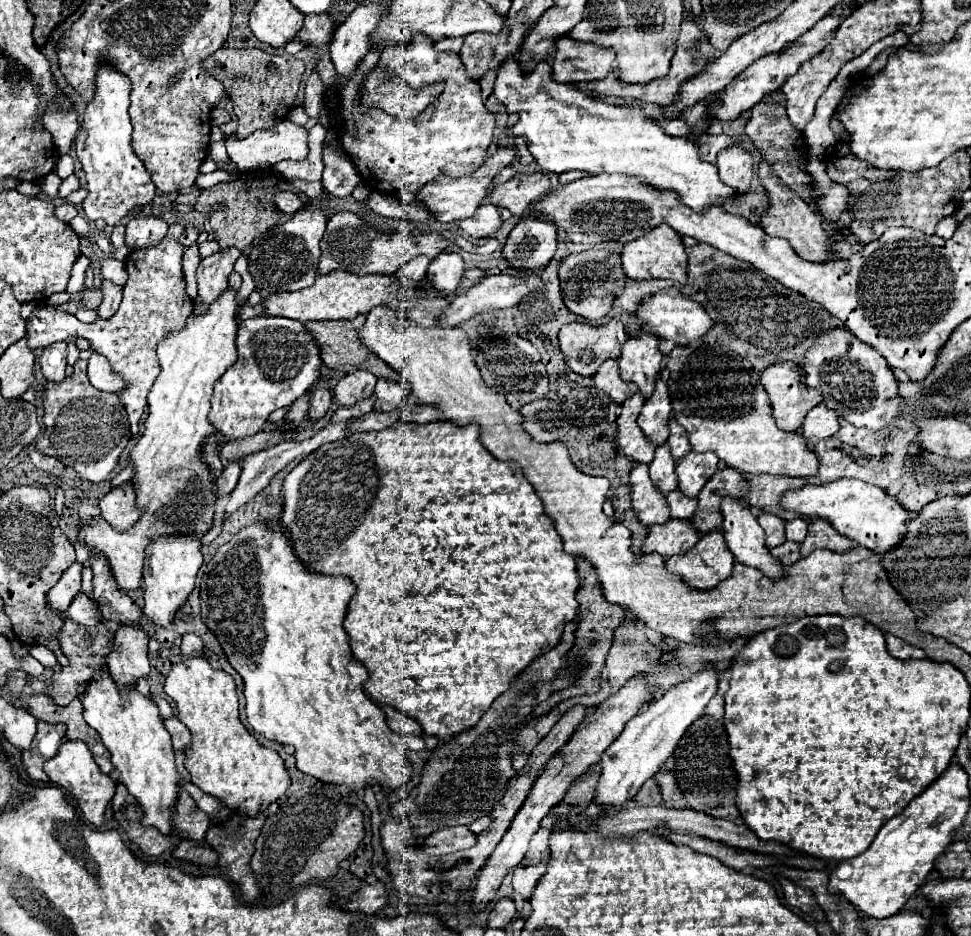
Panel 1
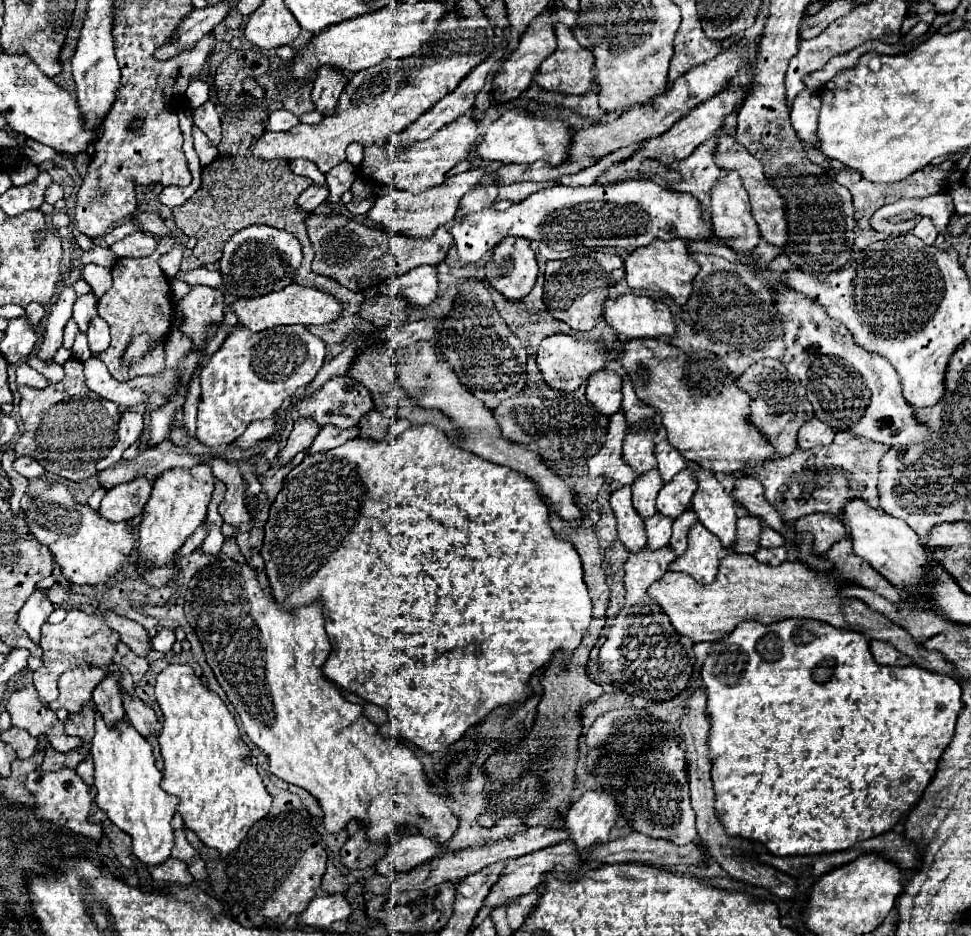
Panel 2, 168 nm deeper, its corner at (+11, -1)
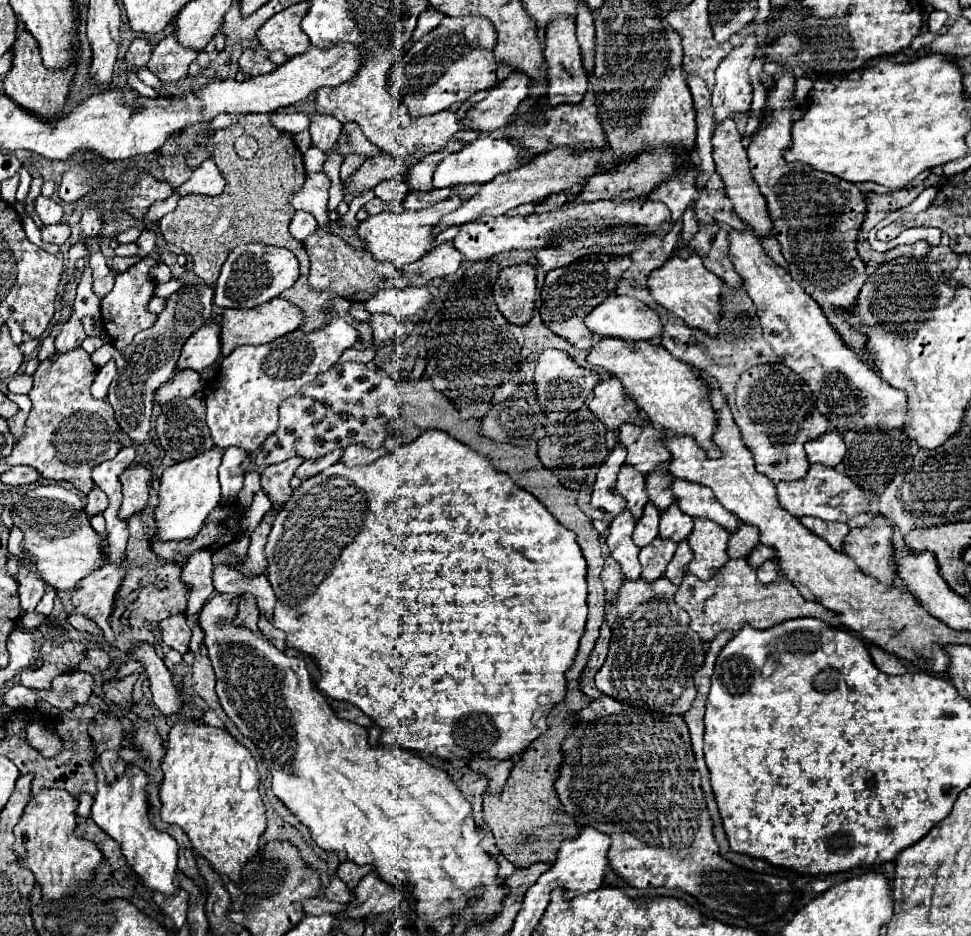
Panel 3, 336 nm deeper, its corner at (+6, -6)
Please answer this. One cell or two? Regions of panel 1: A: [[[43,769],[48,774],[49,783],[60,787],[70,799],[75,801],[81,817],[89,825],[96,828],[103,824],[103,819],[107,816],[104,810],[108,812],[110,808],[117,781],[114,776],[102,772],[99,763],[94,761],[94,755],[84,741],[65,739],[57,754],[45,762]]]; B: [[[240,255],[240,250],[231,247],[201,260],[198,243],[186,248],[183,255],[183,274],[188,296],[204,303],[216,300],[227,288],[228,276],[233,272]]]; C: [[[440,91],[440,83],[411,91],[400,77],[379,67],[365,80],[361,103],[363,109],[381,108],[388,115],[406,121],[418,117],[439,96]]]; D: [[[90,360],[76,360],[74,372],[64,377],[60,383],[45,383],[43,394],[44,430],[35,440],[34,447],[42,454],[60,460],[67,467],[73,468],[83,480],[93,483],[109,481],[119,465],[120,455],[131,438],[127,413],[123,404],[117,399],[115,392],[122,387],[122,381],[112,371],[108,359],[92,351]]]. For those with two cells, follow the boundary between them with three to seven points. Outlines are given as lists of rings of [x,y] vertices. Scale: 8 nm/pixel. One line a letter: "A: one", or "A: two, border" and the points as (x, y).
A: one
B: two, border (201, 260), (195, 272), (197, 299)
C: one
D: two, border (87, 361), (86, 374), (89, 381), (96, 388), (114, 393)

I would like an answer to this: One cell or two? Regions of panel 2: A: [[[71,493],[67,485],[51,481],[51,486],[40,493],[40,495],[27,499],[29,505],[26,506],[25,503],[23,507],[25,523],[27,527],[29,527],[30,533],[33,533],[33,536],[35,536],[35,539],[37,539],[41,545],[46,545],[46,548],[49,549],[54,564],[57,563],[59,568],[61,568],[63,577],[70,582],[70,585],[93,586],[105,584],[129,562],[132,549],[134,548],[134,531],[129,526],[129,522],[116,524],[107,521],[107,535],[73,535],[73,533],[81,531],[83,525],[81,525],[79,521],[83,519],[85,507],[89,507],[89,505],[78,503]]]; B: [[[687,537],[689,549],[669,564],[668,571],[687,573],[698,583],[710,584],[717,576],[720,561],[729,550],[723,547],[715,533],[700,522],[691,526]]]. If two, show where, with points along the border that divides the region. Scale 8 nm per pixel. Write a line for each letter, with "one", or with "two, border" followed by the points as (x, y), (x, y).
A: one
B: one

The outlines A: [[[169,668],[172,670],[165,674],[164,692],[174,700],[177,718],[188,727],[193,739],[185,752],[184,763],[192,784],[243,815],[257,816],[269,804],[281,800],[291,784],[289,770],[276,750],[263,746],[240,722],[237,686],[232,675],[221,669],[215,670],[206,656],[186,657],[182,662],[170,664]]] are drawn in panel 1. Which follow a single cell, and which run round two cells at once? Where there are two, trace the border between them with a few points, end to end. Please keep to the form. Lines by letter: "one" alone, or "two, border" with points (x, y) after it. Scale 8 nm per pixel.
A: one

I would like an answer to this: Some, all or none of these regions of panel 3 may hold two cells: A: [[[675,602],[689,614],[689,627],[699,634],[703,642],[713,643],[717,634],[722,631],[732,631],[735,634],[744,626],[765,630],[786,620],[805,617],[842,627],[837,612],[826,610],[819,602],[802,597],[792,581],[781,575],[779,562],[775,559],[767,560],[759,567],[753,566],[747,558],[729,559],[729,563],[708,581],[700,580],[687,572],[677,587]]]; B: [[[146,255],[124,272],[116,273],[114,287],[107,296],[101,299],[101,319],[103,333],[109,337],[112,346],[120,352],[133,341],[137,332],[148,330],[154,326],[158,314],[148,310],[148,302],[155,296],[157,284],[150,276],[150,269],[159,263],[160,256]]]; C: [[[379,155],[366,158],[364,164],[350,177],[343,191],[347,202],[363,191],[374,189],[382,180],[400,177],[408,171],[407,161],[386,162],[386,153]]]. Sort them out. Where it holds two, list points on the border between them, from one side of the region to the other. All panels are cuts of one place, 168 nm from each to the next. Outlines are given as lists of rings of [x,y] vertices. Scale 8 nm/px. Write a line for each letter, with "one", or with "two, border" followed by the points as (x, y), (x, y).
A: two, border (757, 567), (755, 575), (760, 581), (768, 582), (780, 575)
B: one
C: one

